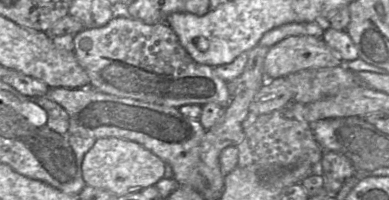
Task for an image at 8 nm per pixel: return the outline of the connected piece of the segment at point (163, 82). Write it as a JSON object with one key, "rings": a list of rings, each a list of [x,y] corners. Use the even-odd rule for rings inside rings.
{"rings":[[[114,17],[103,27],[83,29],[74,34],[73,52],[89,76],[90,87],[103,93],[175,108],[208,103],[226,107],[232,99],[227,83],[216,76],[213,67],[194,61],[166,23],[152,25],[131,17]]]}

